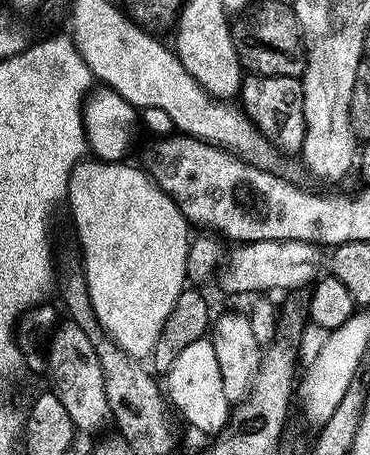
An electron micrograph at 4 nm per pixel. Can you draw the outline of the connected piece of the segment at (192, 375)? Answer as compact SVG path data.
M202 339L184 347L167 374L167 397L172 408L177 409L201 433L216 435L229 423L231 403L223 395L223 375L219 375L219 359L215 359L212 340Z

